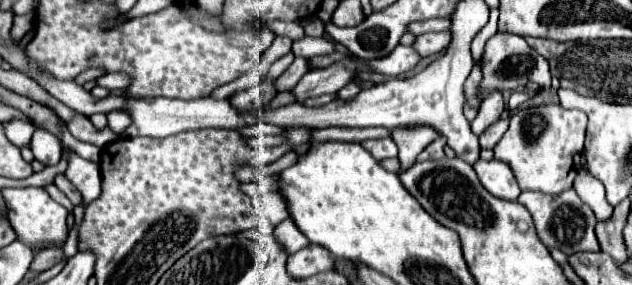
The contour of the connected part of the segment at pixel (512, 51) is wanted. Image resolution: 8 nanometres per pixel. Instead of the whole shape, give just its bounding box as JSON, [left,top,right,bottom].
[483,33,551,97]

